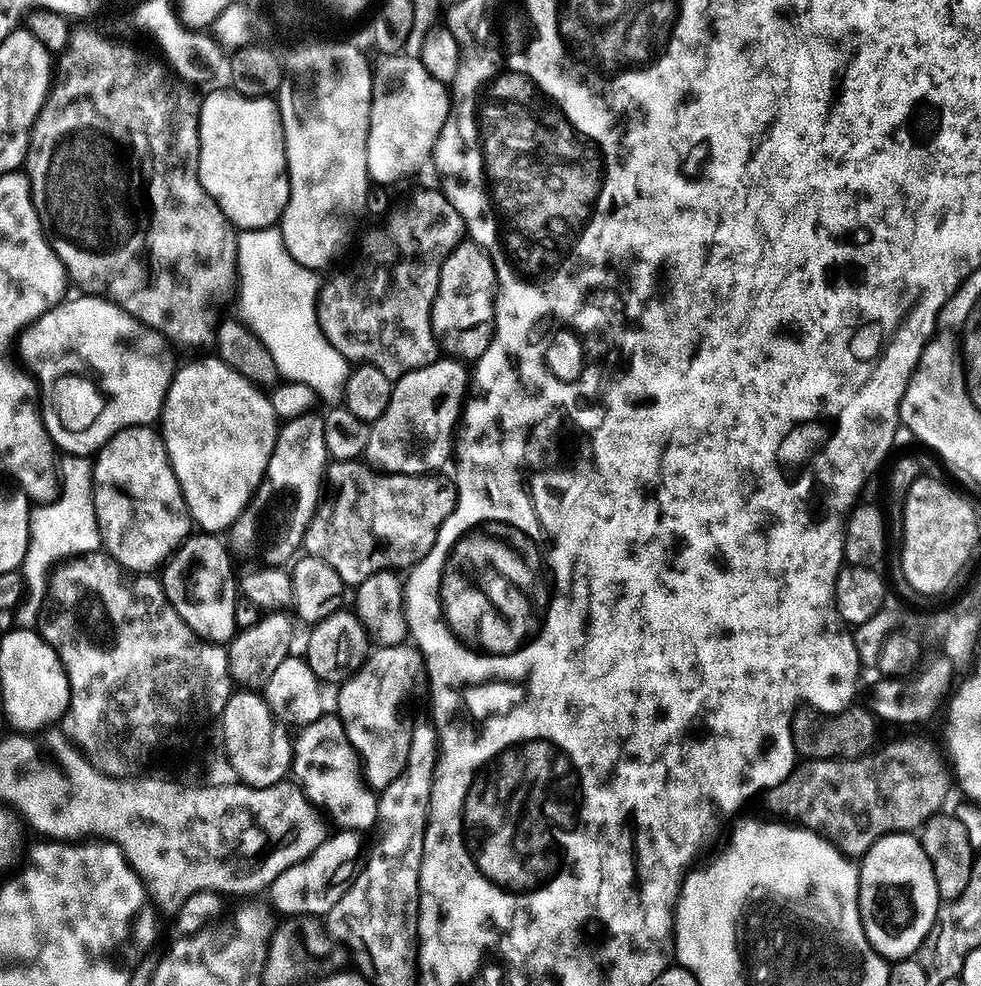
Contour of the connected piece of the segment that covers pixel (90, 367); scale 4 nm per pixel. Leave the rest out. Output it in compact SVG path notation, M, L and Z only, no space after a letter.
M87 294L77 297L38 317L19 337L18 345L28 352L27 367L38 381L38 407L50 438L58 442L61 453L91 457L123 428L152 426L159 421L174 375L173 349L161 332L147 328L111 300Z

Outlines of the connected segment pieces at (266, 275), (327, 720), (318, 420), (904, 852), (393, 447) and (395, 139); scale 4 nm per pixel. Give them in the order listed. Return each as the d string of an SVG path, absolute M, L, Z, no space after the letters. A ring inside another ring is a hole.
M279 227L250 228L236 237L238 258L238 300L243 323L260 339L274 358L281 377L288 382L310 386L325 405L344 404L344 388L350 373L350 362L322 334L316 317L316 297L320 295L321 277L302 266L286 250Z
M323 714L295 733L290 772L308 800L318 808L328 810L327 815L332 816L337 827L363 832L379 821L379 795L364 779L362 761L352 748L339 716Z
M309 414L283 421L262 482L226 533L231 555L237 561L261 560L258 562L264 566L287 565L301 551L308 524L317 515L320 487L325 487L329 463L323 415Z
M895 832L878 838L858 867L860 917L870 946L889 962L915 957L942 903L926 850L913 833Z
M437 358L434 363L422 366L399 377L392 385L390 402L382 416L370 424L370 442L366 442L363 459L373 469L384 474L401 476L423 476L436 474L447 460L454 456L454 441L458 435L458 425L466 397L470 392L470 372L463 363L451 358Z
M397 54L394 56L380 56L375 61L374 71L372 74L372 101L370 102L370 130L368 131L368 153L366 154L366 162L368 163L368 174L373 184L382 184L394 186L399 180L407 178L411 172L416 172L428 159L432 156L432 147L436 144L436 139L441 139L444 131L444 124L450 118L450 92L442 82L438 82L438 78L434 78L430 74L430 70L426 70L426 66L422 66L419 56L410 56L407 54Z

